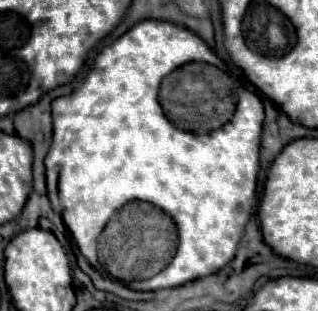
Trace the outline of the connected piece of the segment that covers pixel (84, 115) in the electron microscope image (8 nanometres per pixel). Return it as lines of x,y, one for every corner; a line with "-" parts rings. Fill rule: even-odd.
142,20
98,54
80,88
70,96
56,98
52,102
52,144
44,160
47,196
54,211
61,214
62,210
66,228
72,232
82,256
94,269
100,274
108,274
98,260
98,240
110,216
126,202
140,200
158,204
158,208
174,216
180,242
172,258
168,256
168,264
158,274
128,282
132,290
176,288
218,272
234,258
244,226
257,203
264,106
258,96
240,88
234,118
226,124
226,118
230,118
230,104
234,104
236,94
234,88
230,88
230,76
226,76
220,66
210,64
210,58
218,56
194,32
164,20
-
186,132
210,132
210,136
186,136
-
248,146
252,146
252,182
242,176
240,162
240,156
246,154

